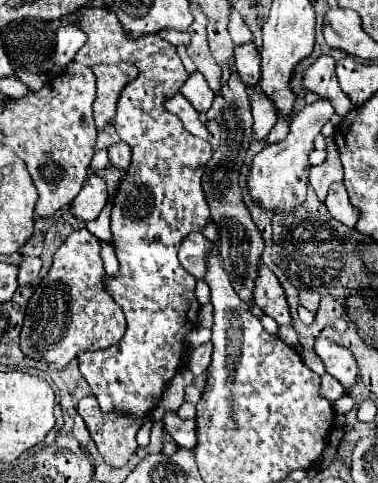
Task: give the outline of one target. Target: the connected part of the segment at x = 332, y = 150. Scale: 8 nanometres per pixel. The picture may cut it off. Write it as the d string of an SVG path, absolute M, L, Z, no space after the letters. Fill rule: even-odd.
M327 136L325 142L327 142L327 148L325 148L327 158L325 158L323 164L311 166L311 176L309 176L309 182L315 188L315 192L317 192L317 196L319 196L321 202L325 202L327 190L329 190L331 184L343 182L343 168L341 168L339 148L335 144L335 138Z

